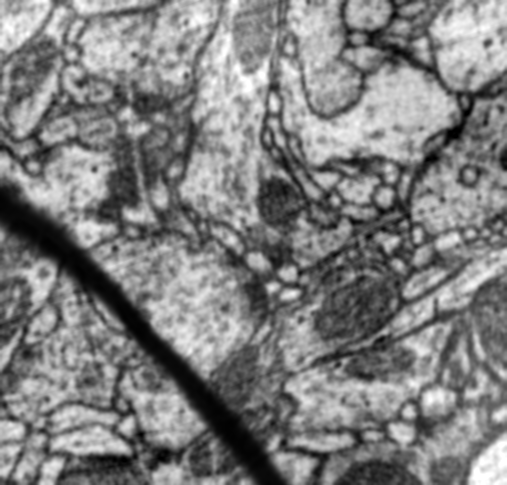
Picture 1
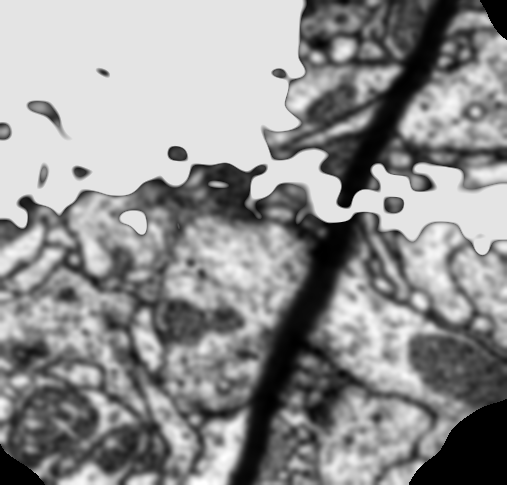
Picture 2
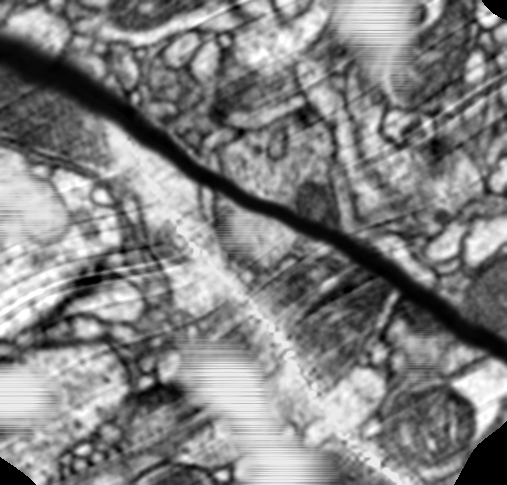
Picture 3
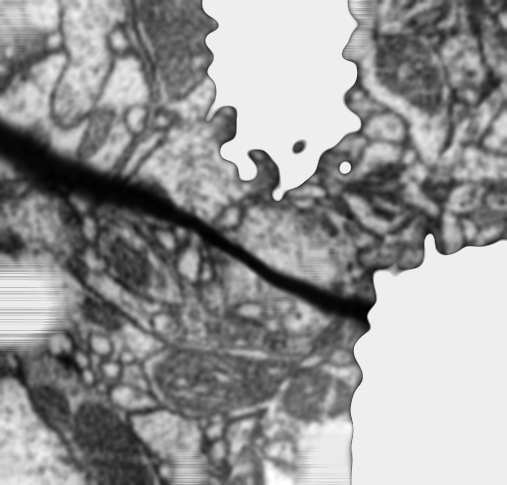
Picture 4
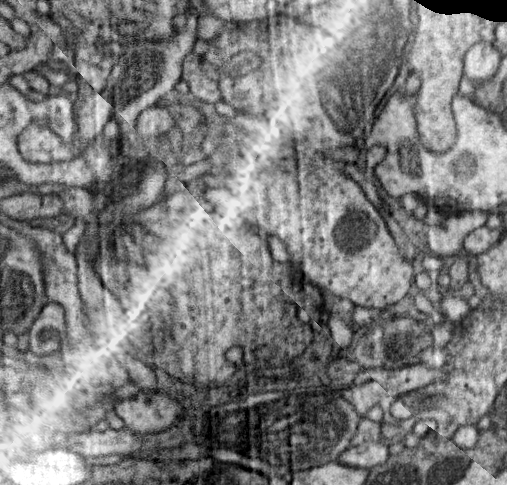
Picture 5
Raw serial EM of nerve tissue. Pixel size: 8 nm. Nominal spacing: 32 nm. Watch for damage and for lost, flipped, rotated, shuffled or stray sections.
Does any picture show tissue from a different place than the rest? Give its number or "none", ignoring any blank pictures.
none

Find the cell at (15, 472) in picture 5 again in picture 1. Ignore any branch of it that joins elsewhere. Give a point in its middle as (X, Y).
(97, 441)

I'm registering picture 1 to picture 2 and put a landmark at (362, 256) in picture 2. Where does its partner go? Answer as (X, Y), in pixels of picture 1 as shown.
(280, 172)

